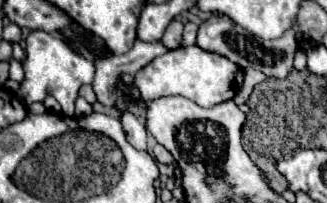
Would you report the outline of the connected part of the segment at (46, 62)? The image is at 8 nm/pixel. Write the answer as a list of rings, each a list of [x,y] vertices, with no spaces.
[[[34,30],[26,38],[24,74],[26,74],[26,78],[20,84],[20,92],[18,92],[18,96],[24,100],[24,104],[42,102],[48,94],[52,94],[60,102],[62,112],[68,116],[74,116],[74,100],[78,96],[80,86],[92,84],[92,80],[94,80],[94,62],[92,62],[92,58],[86,58],[86,56],[74,52],[72,46],[60,34]]]

